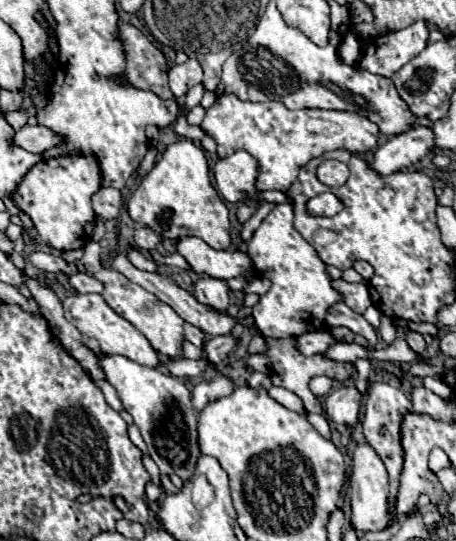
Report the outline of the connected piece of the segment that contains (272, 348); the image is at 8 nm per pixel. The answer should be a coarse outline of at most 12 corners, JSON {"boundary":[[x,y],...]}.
{"boundary":[[268,338],[274,386],[302,398],[308,412],[322,412],[308,382],[314,376],[348,380],[350,362],[324,354],[304,356],[296,338]]}

